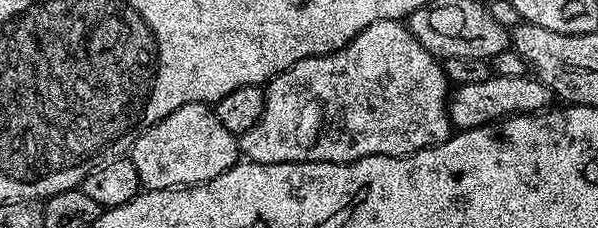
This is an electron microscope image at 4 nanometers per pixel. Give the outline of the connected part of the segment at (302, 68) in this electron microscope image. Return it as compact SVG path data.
M378 20L374 24L362 28L362 32L358 32L358 36L354 36L354 40L350 40L342 48L338 48L334 52L323 54L322 56L298 60L298 64L286 68L286 72L274 76L271 82L267 83L266 89L264 90L264 107L262 108L262 116L258 120L258 124L254 124L254 128L250 128L245 134L239 135L240 152L247 161L257 162L258 164L282 164L283 162L353 162L359 158L374 156L375 154L401 158L407 154L413 154L419 150L425 150L431 146L442 144L447 138L452 137L454 127L452 121L448 118L449 97L450 83L444 74L441 59L437 58L435 54L431 54L410 33L407 25L403 21Z

